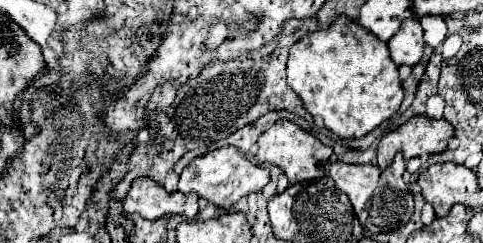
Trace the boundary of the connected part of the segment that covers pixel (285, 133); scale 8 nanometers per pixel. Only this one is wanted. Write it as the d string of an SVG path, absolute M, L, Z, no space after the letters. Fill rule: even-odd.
M276 121L268 131L264 131L258 139L258 163L274 163L278 165L290 183L298 183L298 181L308 181L308 179L316 179L324 175L324 163L330 159L332 155L332 147L322 145L314 135L310 135L308 131L304 131L302 127L298 127L292 121Z

